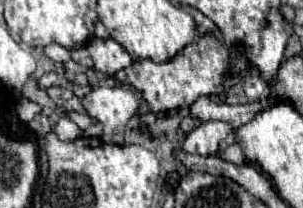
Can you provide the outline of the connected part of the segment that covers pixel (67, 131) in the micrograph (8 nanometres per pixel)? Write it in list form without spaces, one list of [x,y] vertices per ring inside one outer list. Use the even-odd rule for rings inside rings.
[[[62,115],[60,121],[54,125],[54,133],[60,141],[74,141],[82,135],[82,129],[68,115]]]

